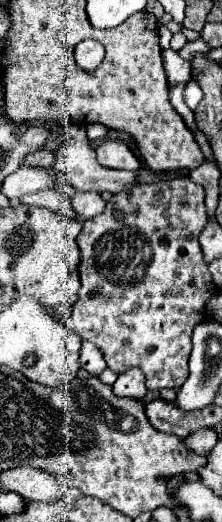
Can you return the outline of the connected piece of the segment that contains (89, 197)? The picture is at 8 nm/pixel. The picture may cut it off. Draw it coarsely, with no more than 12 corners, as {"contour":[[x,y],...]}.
{"contour":[[70,184],[58,190],[72,202],[80,220],[106,206],[98,192],[78,192]]}

